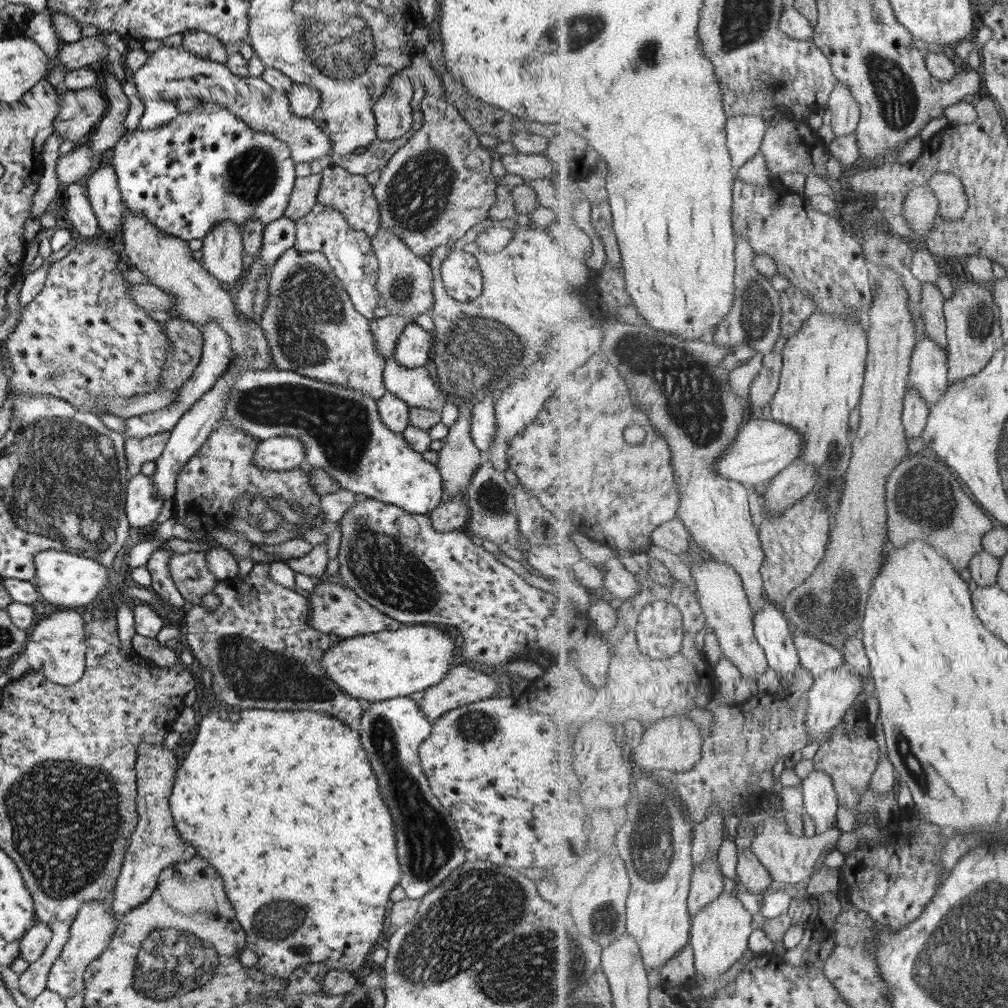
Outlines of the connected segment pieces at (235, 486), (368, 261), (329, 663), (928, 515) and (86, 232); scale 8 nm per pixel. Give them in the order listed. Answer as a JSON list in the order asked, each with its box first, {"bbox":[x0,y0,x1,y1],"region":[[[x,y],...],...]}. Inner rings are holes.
[{"bbox":[173,423,320,538],"region":[[[218,423],[208,439],[197,449],[193,456],[187,459],[187,462],[179,470],[175,481],[173,498],[173,518],[185,524],[205,538],[213,538],[212,533],[217,528],[227,530],[227,524],[231,520],[238,518],[236,516],[236,500],[241,495],[251,495],[253,498],[260,496],[263,500],[274,499],[273,496],[279,496],[281,500],[287,502],[299,515],[305,520],[311,520],[320,511],[320,497],[314,491],[312,484],[308,481],[309,475],[306,468],[300,466],[287,471],[261,470],[250,463],[249,452],[256,448],[257,442],[251,441],[252,436],[249,433],[242,432],[240,428],[228,425],[227,423]]]},{"bbox":[294,203,380,322],"region":[[[320,203],[315,204],[310,212],[295,220],[294,224],[294,250],[297,252],[318,252],[325,256],[328,266],[340,280],[354,309],[370,322],[373,321],[376,318],[373,312],[377,306],[380,306],[380,300],[375,288],[378,273],[377,258],[371,250],[370,238],[365,236],[365,232],[351,230],[339,212]]]},{"bbox":[319,625,455,703],"region":[[[408,625],[401,626],[397,630],[373,632],[371,634],[353,636],[338,640],[331,648],[323,653],[319,670],[323,668],[325,674],[331,678],[331,683],[345,692],[345,696],[363,699],[368,703],[381,700],[389,700],[398,697],[409,697],[414,692],[425,691],[425,689],[439,683],[445,673],[455,664],[453,652],[454,640],[448,632],[433,628],[433,625]]]},{"bbox":[887,457,993,572],"region":[[[906,457],[887,481],[888,502],[888,537],[889,545],[904,547],[911,540],[925,539],[943,551],[943,554],[956,566],[959,572],[970,568],[972,558],[984,549],[984,536],[993,528],[993,520],[985,514],[982,506],[977,506],[967,494],[967,485],[959,476],[953,474],[952,468],[944,461],[937,462],[931,458]]]},{"bbox":[62,184,101,239],"region":[[[73,184],[62,192],[71,201],[69,205],[64,206],[62,218],[71,225],[73,232],[84,238],[97,239],[101,230],[98,228],[93,210],[89,208],[83,188]]]}]

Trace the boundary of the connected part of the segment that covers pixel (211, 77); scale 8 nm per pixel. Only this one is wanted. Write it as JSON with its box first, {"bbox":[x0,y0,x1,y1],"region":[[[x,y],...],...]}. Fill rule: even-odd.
{"bbox":[132,45,328,163],"region":[[[181,45],[161,47],[148,54],[148,59],[132,74],[139,96],[149,100],[172,101],[191,97],[217,104],[248,124],[255,132],[273,135],[285,143],[294,163],[323,158],[327,160],[328,136],[309,118],[295,116],[288,109],[288,97],[273,90],[260,76],[238,77],[225,66],[193,54]]]}

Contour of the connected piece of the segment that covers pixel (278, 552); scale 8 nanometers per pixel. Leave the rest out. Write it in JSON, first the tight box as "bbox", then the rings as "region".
{"bbox":[250,538,313,562],"region":[[[293,538],[287,541],[275,543],[258,543],[250,548],[250,557],[258,562],[261,558],[267,558],[274,561],[286,561],[291,558],[303,557],[313,546],[301,538]]]}

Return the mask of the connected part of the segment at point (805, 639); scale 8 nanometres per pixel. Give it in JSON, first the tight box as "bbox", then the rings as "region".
{"bbox":[794,629,846,678],"region":[[[795,629],[794,640],[800,653],[801,665],[810,671],[814,678],[825,675],[825,672],[835,671],[846,666],[844,653],[827,644],[805,629]]]}

